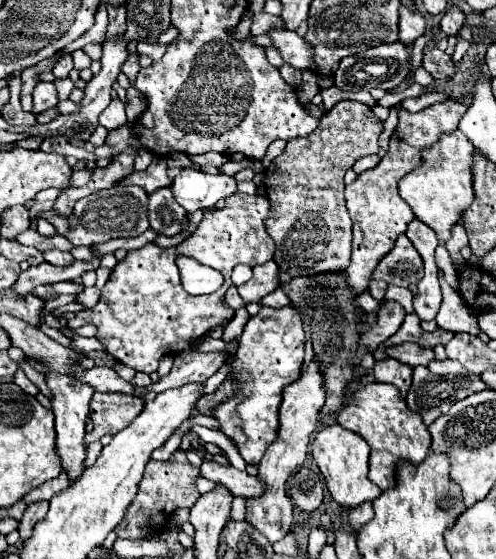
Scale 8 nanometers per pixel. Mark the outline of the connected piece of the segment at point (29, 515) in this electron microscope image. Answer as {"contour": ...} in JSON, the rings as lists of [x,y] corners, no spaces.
{"contour":[[[47,500],[33,502],[33,504],[27,506],[27,510],[25,510],[25,514],[23,514],[21,522],[19,522],[19,532],[21,532],[21,538],[23,538],[23,540],[29,538],[29,534],[31,534],[31,530],[33,530],[35,522],[39,522],[39,520],[47,514],[47,506],[49,506]]]}

